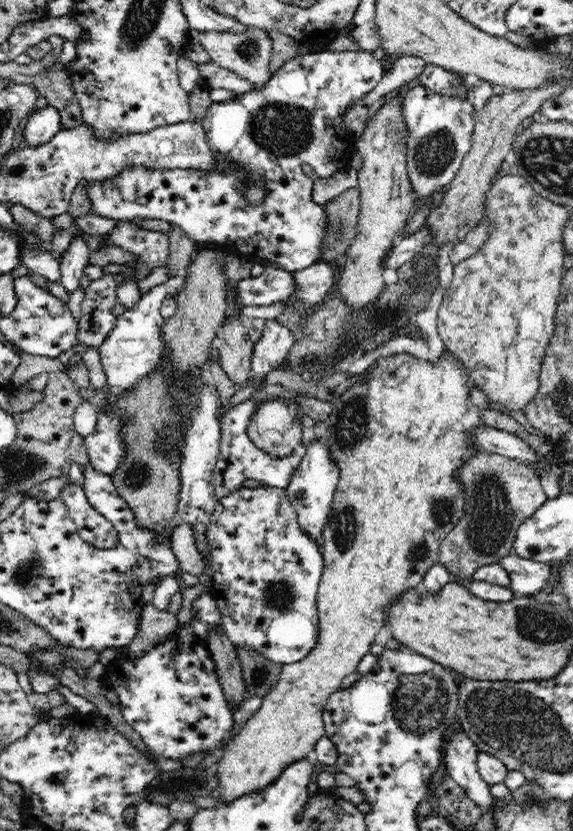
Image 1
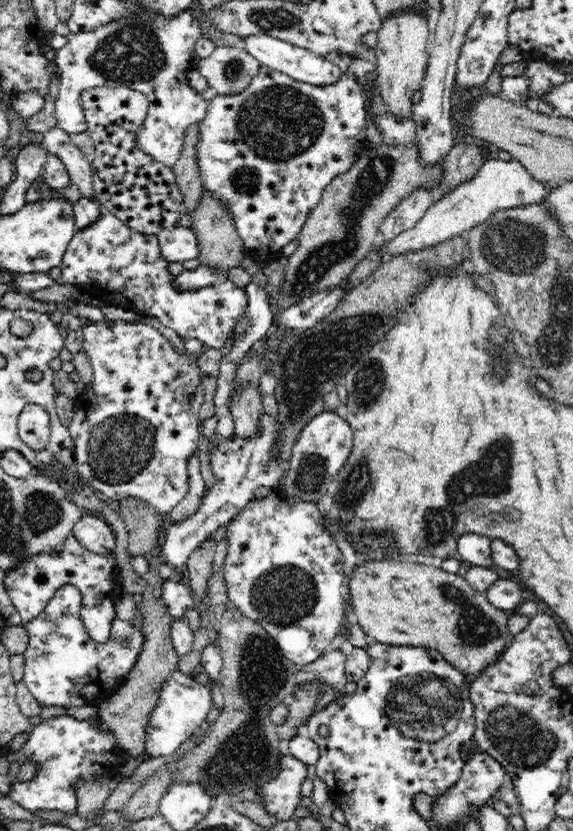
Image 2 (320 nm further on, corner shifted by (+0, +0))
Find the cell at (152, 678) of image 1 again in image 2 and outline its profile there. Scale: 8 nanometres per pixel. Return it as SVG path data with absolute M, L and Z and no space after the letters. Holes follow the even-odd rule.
M178 667L165 684L159 689L158 702L150 714L146 726L146 753L152 757L174 754L188 738L196 732L198 726L206 721L212 708L211 686L195 681L194 677L186 677Z

